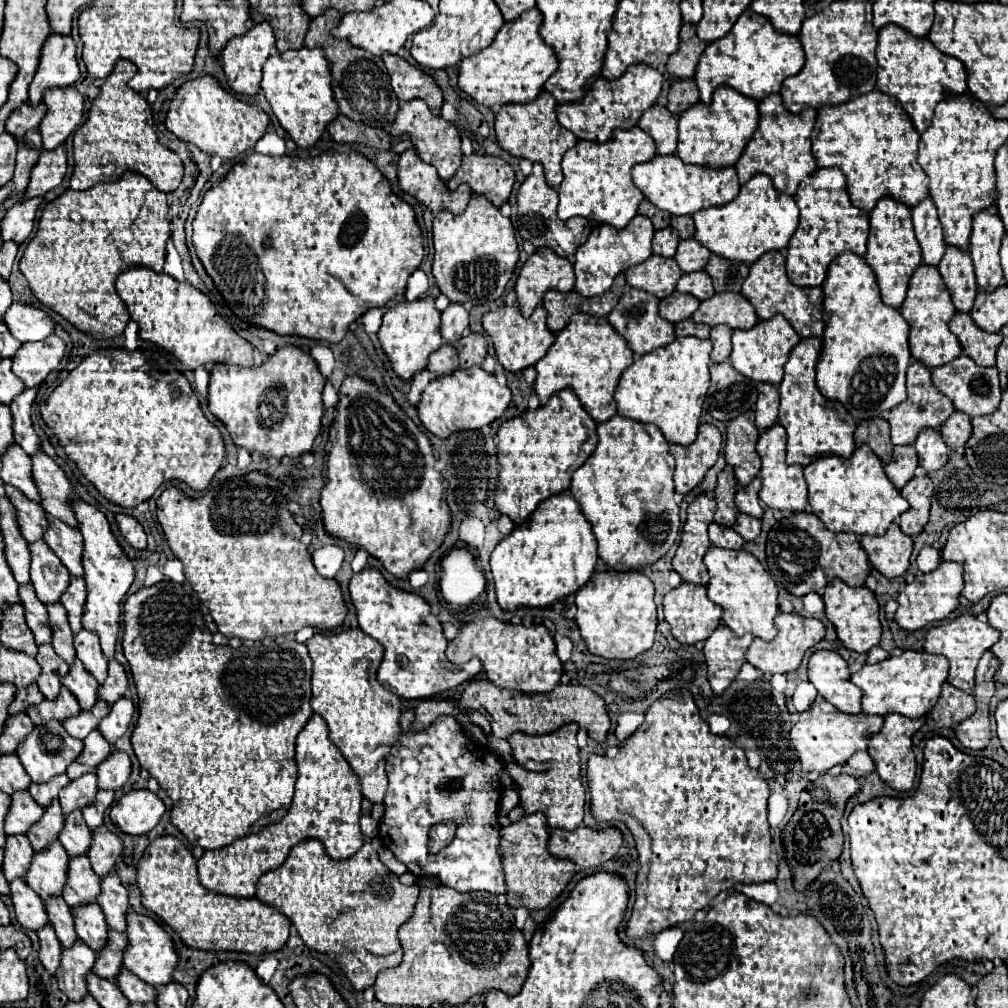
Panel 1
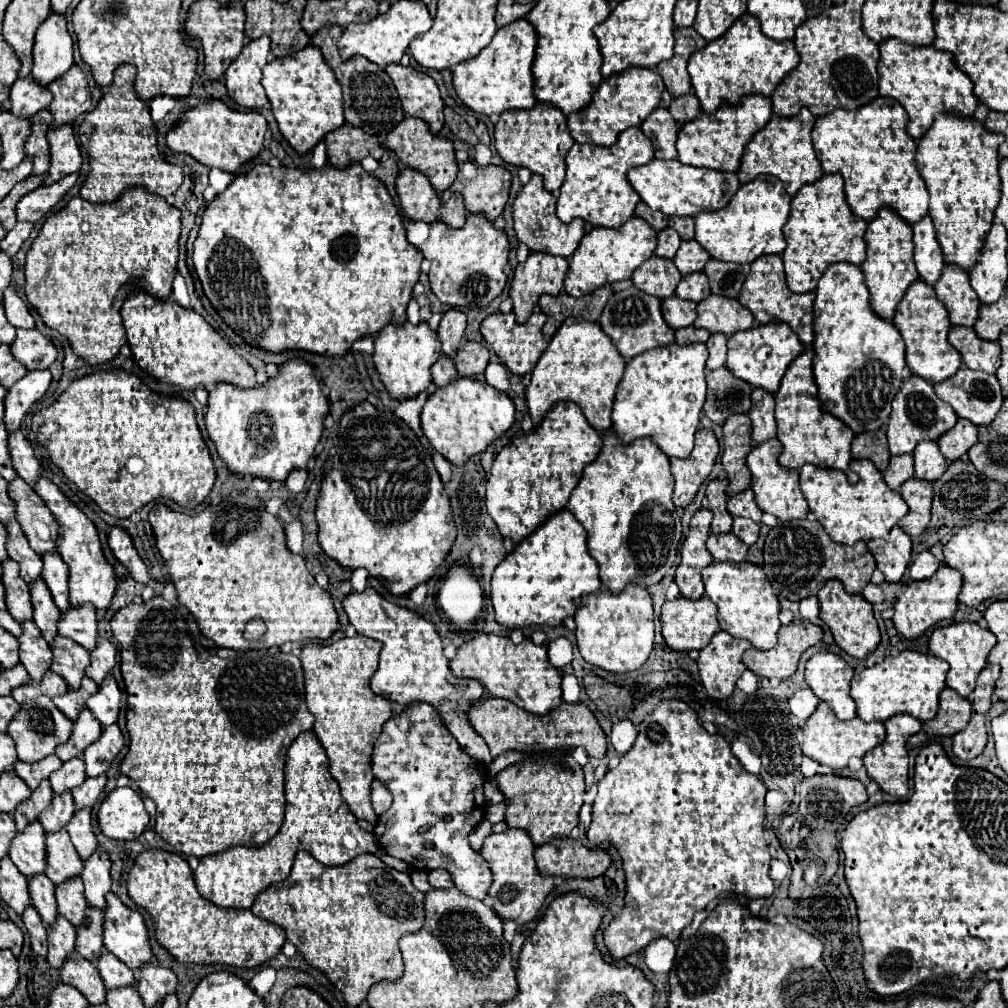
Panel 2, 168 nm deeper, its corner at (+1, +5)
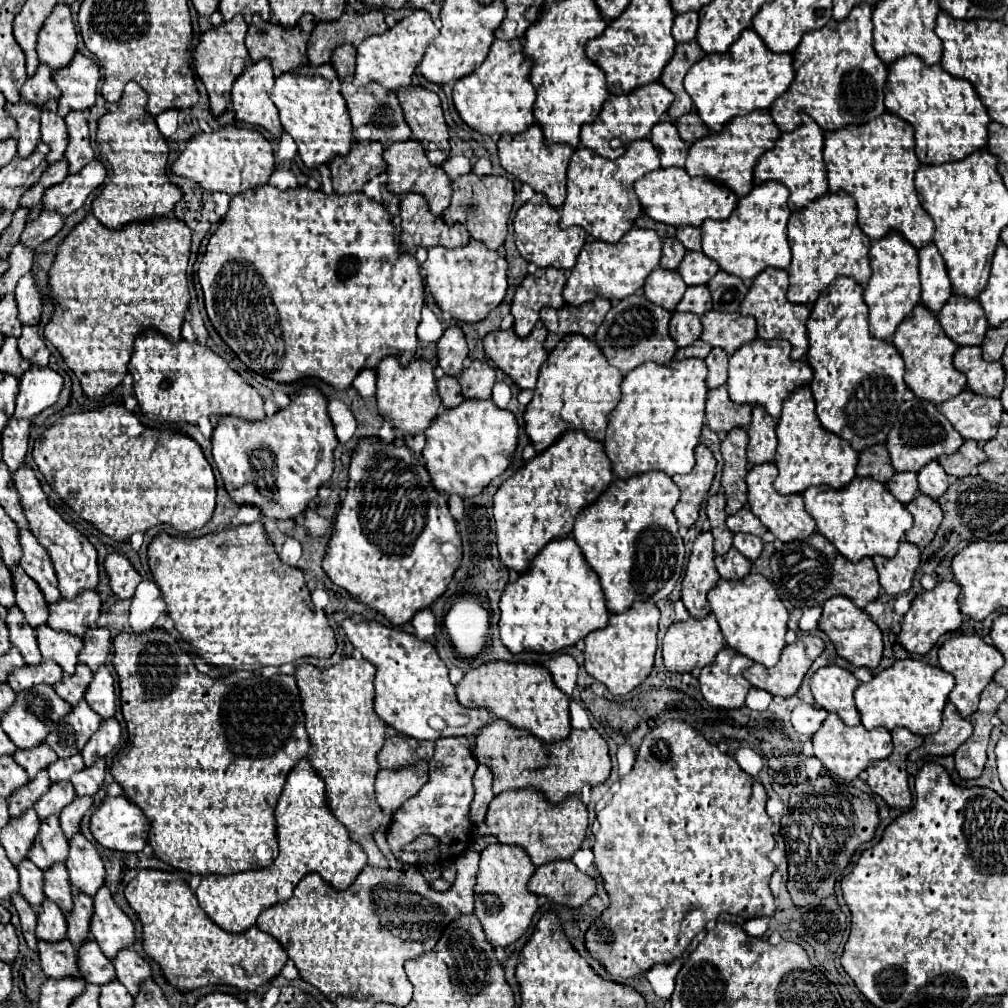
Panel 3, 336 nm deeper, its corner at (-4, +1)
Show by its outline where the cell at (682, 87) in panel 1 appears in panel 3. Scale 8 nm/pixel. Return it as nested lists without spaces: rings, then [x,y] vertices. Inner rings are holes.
[[[694,111],[686,113],[684,117],[680,117],[680,119],[676,121],[676,127],[678,127],[680,137],[682,137],[686,143],[698,141],[700,137],[706,137],[706,135],[710,133],[708,127],[704,127],[704,123],[700,121],[698,113],[694,113]]]

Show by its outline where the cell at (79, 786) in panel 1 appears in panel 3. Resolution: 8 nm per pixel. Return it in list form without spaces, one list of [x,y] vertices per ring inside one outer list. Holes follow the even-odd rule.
[[[72,755],[68,759],[56,759],[52,765],[48,765],[48,775],[52,781],[62,781],[62,779],[70,779],[70,775],[78,773],[80,769],[84,769],[82,757]]]

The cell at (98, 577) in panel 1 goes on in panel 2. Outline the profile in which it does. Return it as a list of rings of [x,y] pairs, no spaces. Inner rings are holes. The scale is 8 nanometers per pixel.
[[[41,477],[37,481],[37,485],[33,487],[37,491],[37,495],[47,503],[47,507],[51,509],[51,513],[57,517],[59,521],[59,539],[57,539],[57,547],[59,553],[63,557],[63,561],[69,565],[69,599],[71,605],[85,605],[85,603],[93,603],[95,609],[99,611],[107,611],[109,603],[115,595],[117,589],[117,577],[115,577],[115,569],[113,565],[105,559],[103,549],[101,549],[101,541],[97,535],[97,527],[93,525],[93,521],[67,497],[61,493],[61,489],[49,481],[47,477]]]

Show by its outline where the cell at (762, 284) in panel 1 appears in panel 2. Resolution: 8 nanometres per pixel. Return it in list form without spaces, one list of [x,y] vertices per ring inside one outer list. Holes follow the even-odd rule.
[[[763,255],[755,259],[749,267],[749,275],[743,283],[743,289],[739,293],[739,301],[743,307],[747,307],[759,323],[769,323],[773,319],[789,323],[789,327],[797,333],[799,341],[803,345],[813,343],[813,303],[815,303],[815,293],[791,293],[785,283],[785,273],[783,273],[783,261],[779,255]]]

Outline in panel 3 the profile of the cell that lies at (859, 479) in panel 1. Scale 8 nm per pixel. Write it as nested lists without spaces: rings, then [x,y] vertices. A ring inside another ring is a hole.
[[[852,479],[850,485],[844,489],[828,489],[812,487],[802,493],[806,511],[816,521],[818,531],[848,559],[848,561],[860,561],[864,557],[876,557],[882,555],[886,559],[892,559],[896,555],[898,545],[904,537],[904,533],[912,527],[912,515],[906,511],[906,507],[878,481],[874,479]]]

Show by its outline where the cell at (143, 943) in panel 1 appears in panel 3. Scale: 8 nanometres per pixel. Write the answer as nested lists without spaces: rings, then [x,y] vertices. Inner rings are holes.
[[[100,887],[94,899],[94,915],[90,921],[90,933],[100,945],[100,951],[112,959],[120,949],[134,943],[134,923],[114,903],[108,887]]]

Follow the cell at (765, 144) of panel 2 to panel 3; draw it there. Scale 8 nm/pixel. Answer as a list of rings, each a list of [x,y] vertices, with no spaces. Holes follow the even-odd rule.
[[[810,117],[804,119],[804,123],[798,129],[790,133],[782,133],[780,139],[776,141],[776,147],[766,151],[760,157],[754,169],[754,183],[756,185],[764,181],[784,183],[790,191],[790,211],[804,209],[804,205],[828,193],[828,179],[826,179],[826,165],[822,159],[822,147],[824,147],[824,131]]]

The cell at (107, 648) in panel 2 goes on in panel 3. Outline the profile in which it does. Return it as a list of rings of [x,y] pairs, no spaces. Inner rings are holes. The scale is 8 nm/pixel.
[[[96,627],[90,629],[90,633],[84,635],[84,649],[80,651],[80,661],[86,663],[92,671],[96,671],[100,665],[106,663],[108,655],[110,655],[110,631]]]

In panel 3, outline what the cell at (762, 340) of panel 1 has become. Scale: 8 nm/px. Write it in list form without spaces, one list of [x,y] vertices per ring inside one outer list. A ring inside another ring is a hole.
[[[754,339],[744,345],[730,357],[728,365],[728,395],[732,403],[738,405],[760,405],[770,413],[774,421],[780,419],[782,401],[798,387],[804,387],[812,381],[812,369],[806,359],[792,361],[790,359],[790,343],[782,339]]]

